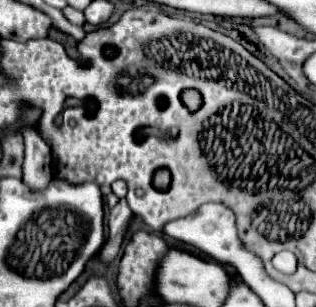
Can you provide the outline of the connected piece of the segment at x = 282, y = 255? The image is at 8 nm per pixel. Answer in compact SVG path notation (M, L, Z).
M283 250L283 252L279 252L279 254L275 256L275 268L277 268L277 270L291 274L291 272L295 270L295 266L297 266L297 258L295 258L293 252Z

